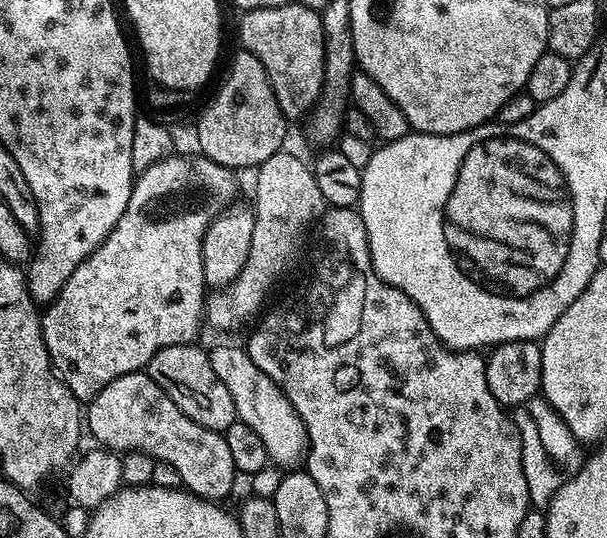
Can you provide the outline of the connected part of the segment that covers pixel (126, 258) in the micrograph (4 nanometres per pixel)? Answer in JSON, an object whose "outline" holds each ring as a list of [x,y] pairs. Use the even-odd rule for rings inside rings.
{"outline":[[[173,153],[168,158],[152,165],[150,169],[139,172],[132,185],[126,213],[122,213],[122,217],[118,217],[118,225],[114,225],[114,229],[104,238],[102,245],[98,249],[94,249],[94,253],[90,253],[90,257],[86,257],[86,261],[82,261],[82,265],[78,265],[78,269],[74,269],[74,273],[70,273],[70,281],[66,281],[66,285],[62,285],[62,289],[56,294],[56,298],[52,300],[51,304],[43,308],[40,324],[48,356],[52,358],[56,374],[78,400],[91,401],[102,388],[110,385],[110,381],[114,381],[126,373],[144,371],[154,357],[154,353],[158,353],[158,349],[179,343],[190,343],[197,338],[195,335],[200,331],[200,323],[202,327],[202,314],[206,307],[206,284],[202,269],[204,233],[212,223],[213,217],[223,210],[229,200],[233,198],[232,190],[235,189],[236,183],[232,180],[233,172],[229,168],[203,157],[195,158],[183,159],[179,153]]]}

